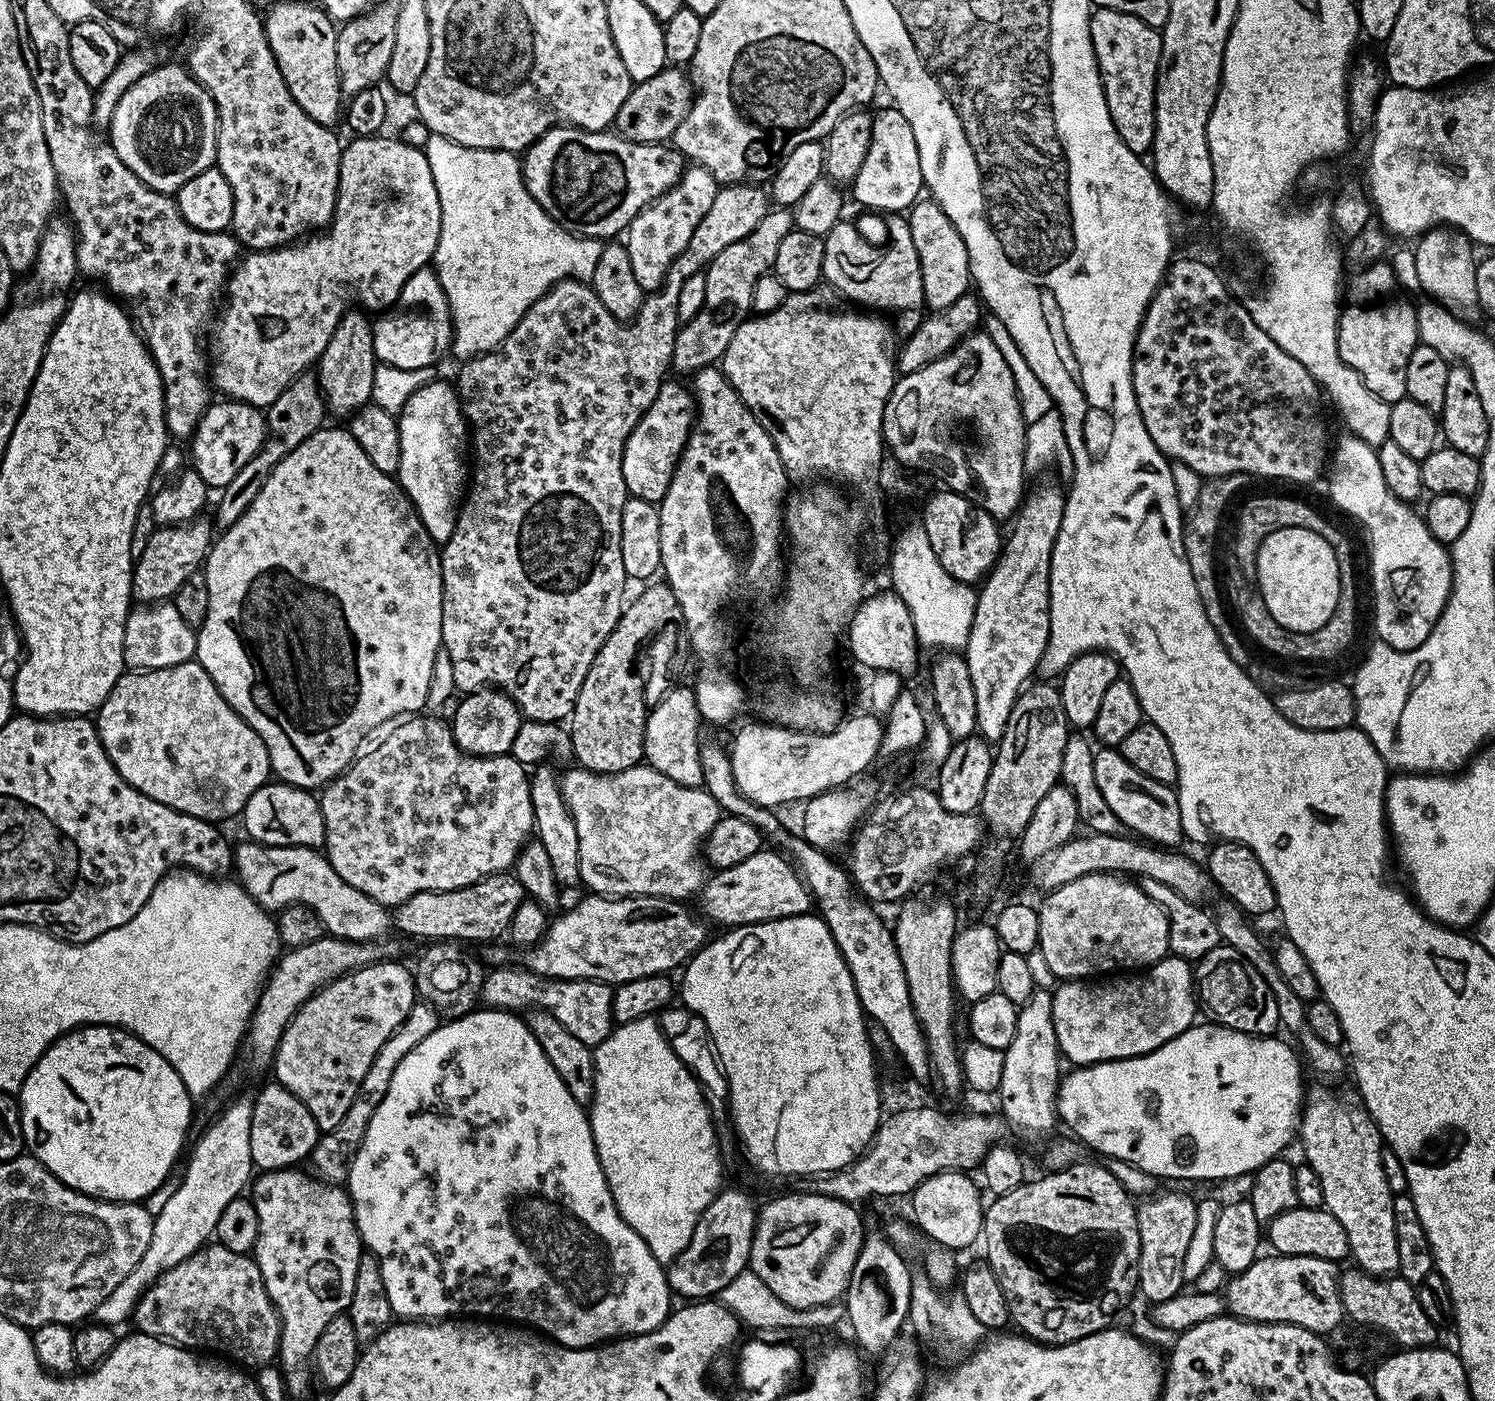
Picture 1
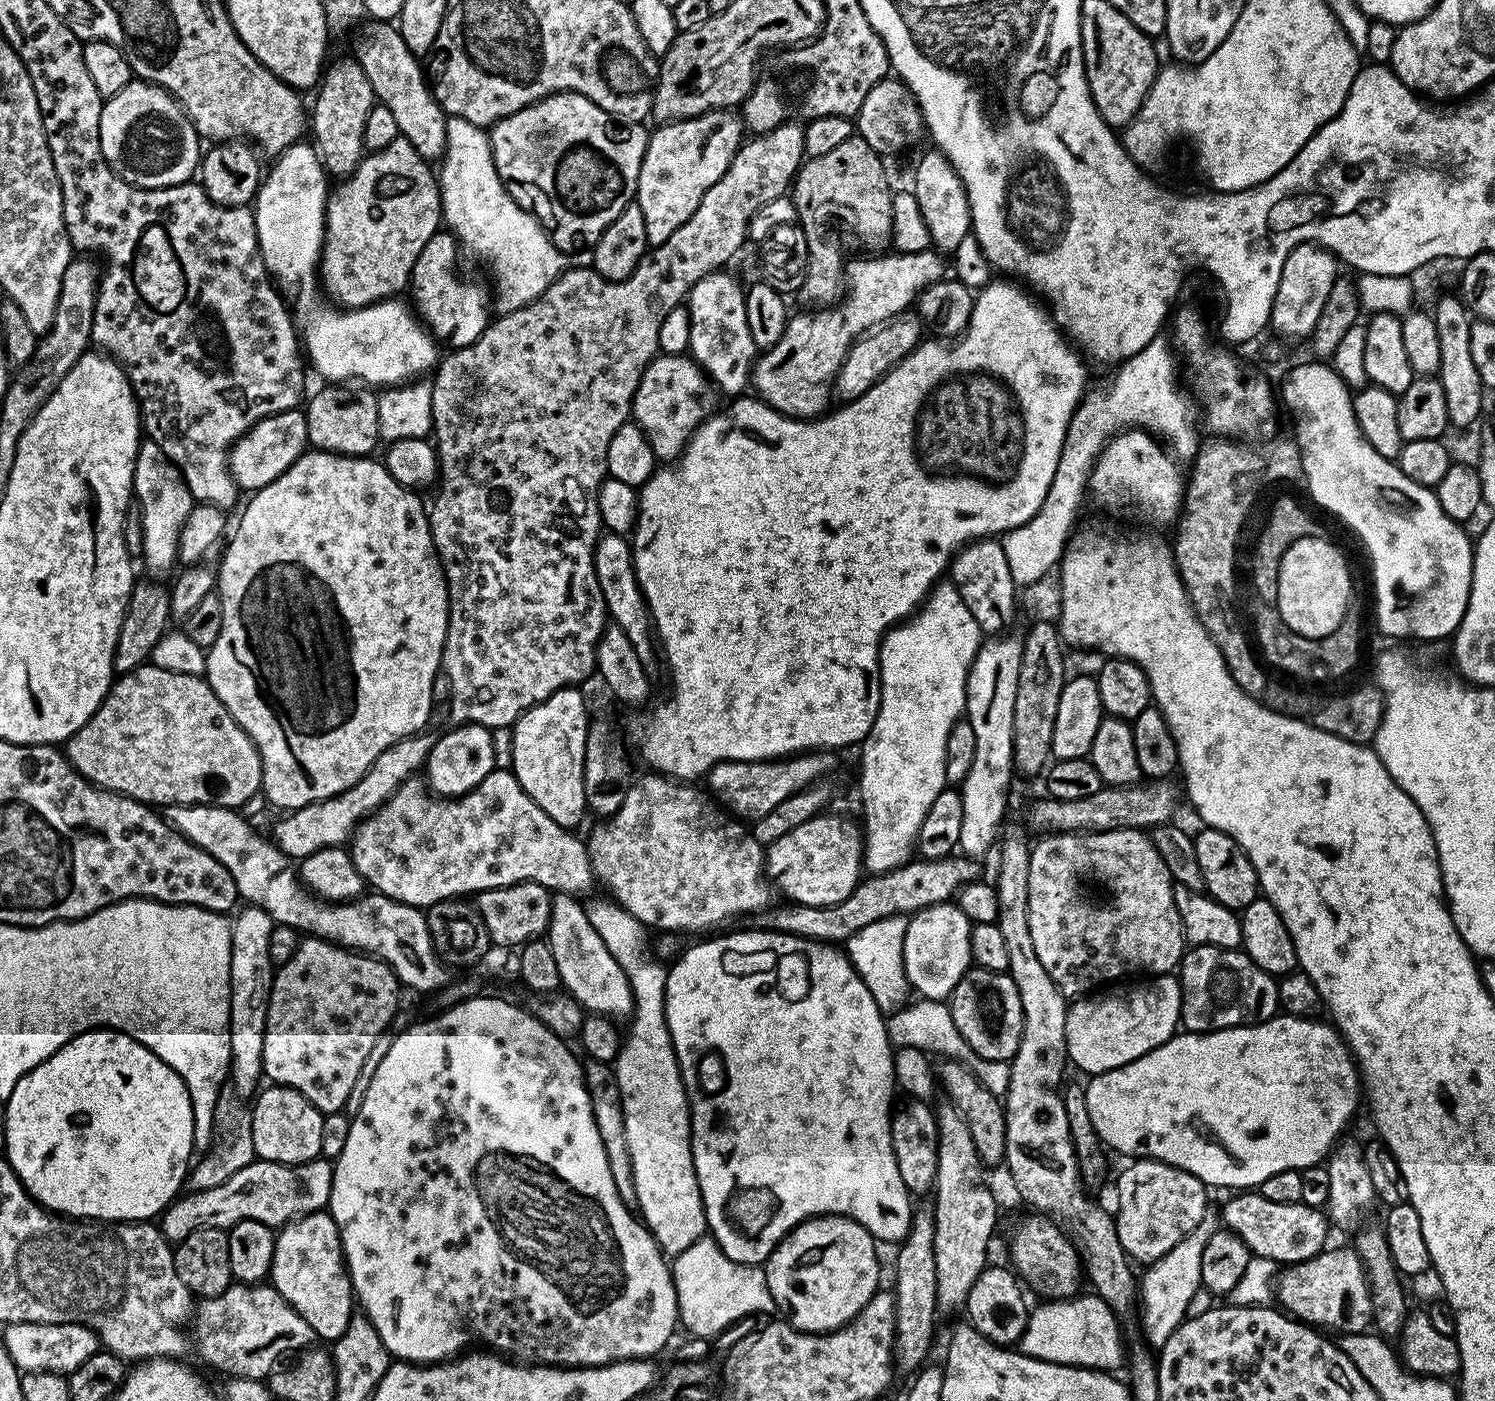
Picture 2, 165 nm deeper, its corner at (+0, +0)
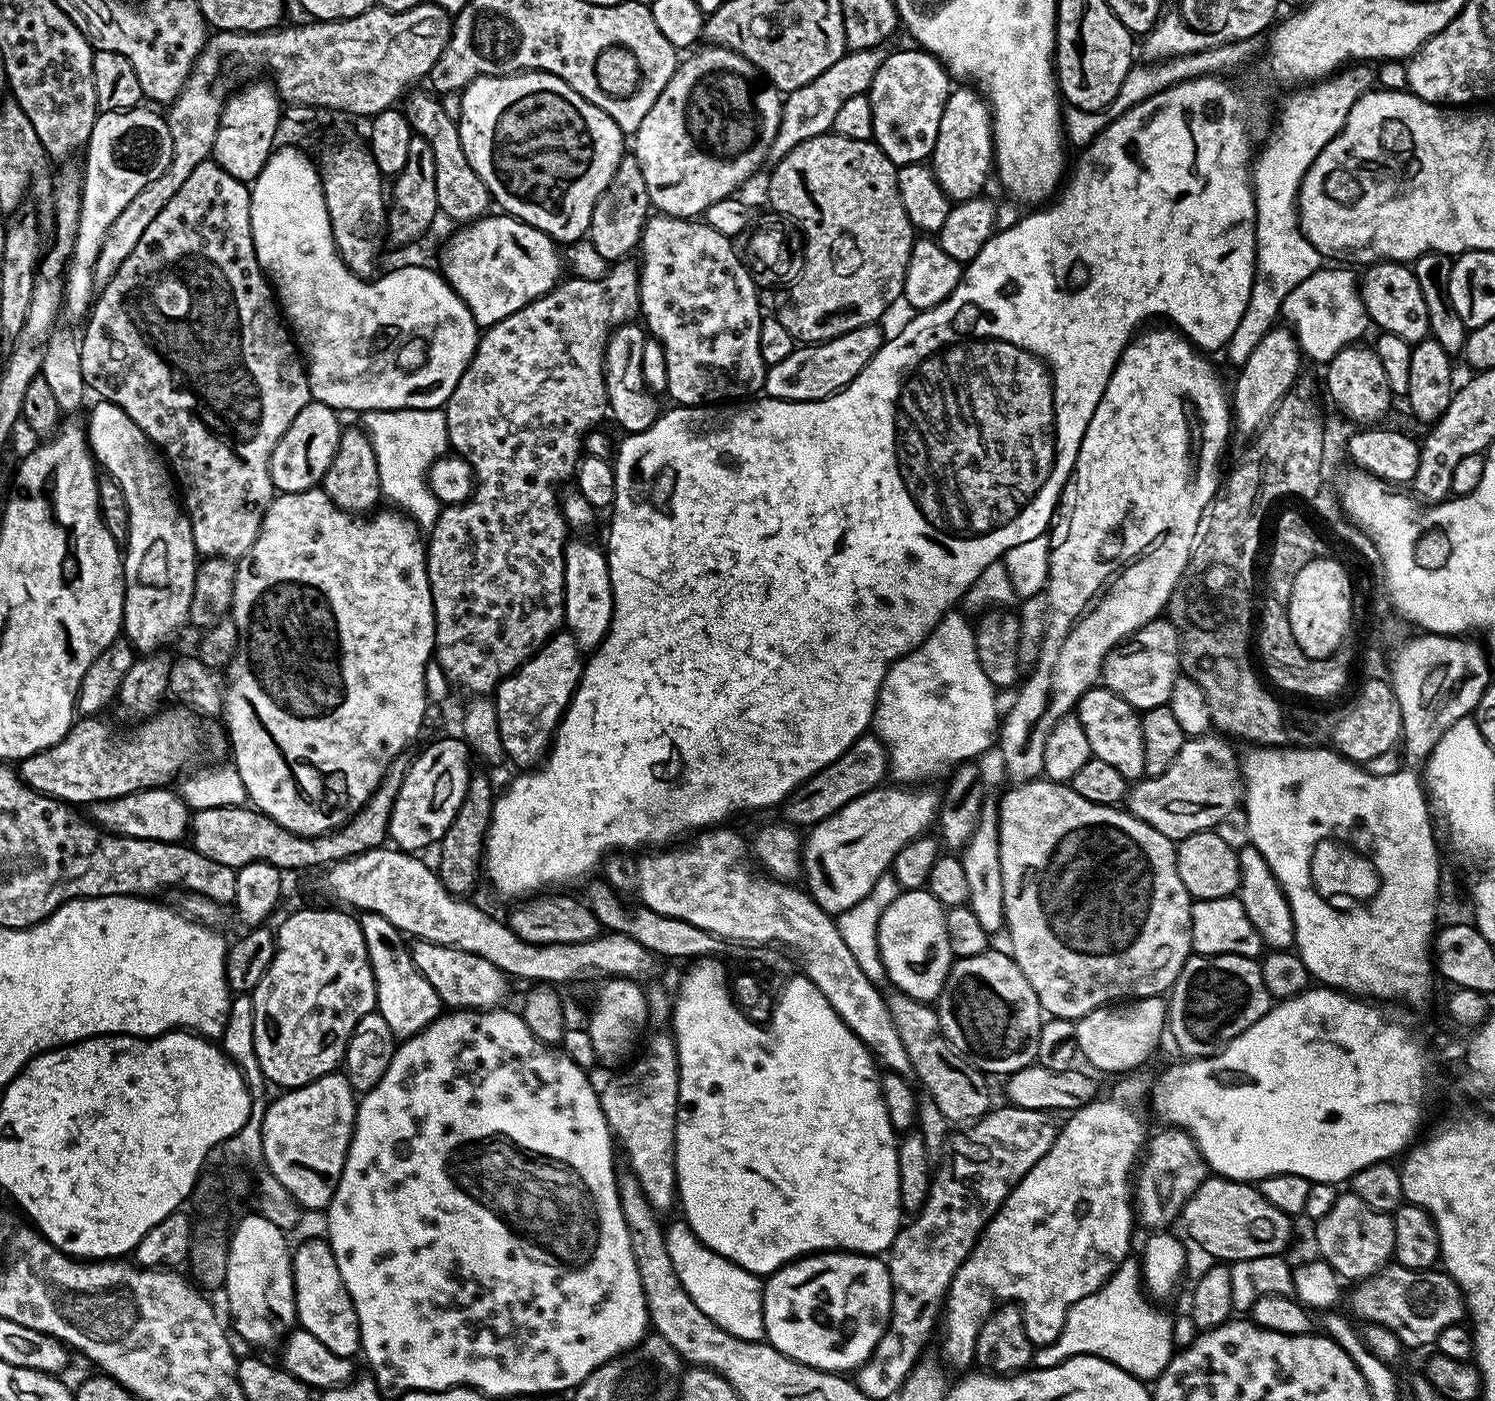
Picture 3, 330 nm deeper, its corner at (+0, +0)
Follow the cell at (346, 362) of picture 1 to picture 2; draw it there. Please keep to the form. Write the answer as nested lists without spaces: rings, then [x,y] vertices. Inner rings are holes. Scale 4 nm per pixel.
[[[324,386],[320,393],[307,401],[308,442],[317,452],[333,452],[339,456],[371,457],[376,443],[381,443],[380,427],[378,426],[378,396],[368,386]]]

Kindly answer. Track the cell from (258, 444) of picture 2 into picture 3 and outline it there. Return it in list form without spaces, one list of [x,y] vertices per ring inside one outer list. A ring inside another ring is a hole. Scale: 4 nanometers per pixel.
[[[317,400],[298,410],[298,418],[290,422],[286,434],[282,434],[278,446],[274,446],[274,454],[270,454],[268,469],[277,493],[310,490],[323,481],[326,470],[330,470],[330,462],[334,462],[334,450],[338,450],[342,431],[339,418],[337,409]]]

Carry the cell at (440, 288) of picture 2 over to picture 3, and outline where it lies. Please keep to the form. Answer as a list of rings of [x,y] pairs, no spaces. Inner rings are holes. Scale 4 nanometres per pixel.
[[[492,215],[457,227],[438,263],[444,280],[460,295],[480,326],[502,322],[502,318],[546,295],[562,280],[562,252],[557,241],[518,218]]]

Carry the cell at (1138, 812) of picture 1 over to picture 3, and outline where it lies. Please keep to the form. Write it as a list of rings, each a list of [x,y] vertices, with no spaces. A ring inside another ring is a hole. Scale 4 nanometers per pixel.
[[[1093,686],[1083,696],[1078,705],[1078,715],[1082,722],[1082,730],[1086,730],[1086,739],[1090,742],[1090,750],[1095,759],[1110,762],[1118,774],[1122,774],[1130,782],[1144,776],[1144,759],[1142,758],[1142,726],[1141,713],[1130,706],[1118,694],[1103,686]]]

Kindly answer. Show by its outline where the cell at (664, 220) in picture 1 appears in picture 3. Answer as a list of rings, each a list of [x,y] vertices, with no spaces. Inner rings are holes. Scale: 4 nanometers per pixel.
[[[704,46],[701,52],[695,52],[689,60],[677,63],[676,73],[634,134],[634,155],[646,181],[651,207],[661,215],[680,219],[695,219],[712,204],[731,197],[762,160],[769,159],[782,114],[782,93],[742,54],[715,46]]]

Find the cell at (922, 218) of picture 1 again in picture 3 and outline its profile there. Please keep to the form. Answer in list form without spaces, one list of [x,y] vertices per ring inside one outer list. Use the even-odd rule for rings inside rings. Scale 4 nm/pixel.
[[[956,86],[951,89],[945,109],[942,110],[930,167],[938,186],[942,186],[948,199],[953,202],[969,200],[985,191],[984,183],[988,175],[991,177],[994,172],[992,114],[987,100],[975,87]]]

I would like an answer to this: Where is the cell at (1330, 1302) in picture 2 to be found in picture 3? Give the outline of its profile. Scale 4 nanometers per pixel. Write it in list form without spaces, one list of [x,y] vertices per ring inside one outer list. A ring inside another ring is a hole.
[[[1389,1262],[1375,1276],[1359,1281],[1352,1292],[1353,1317],[1361,1316],[1368,1324],[1380,1324],[1392,1331],[1405,1349],[1435,1345],[1446,1326],[1465,1319],[1464,1293],[1459,1283],[1441,1270],[1415,1272],[1406,1266]]]

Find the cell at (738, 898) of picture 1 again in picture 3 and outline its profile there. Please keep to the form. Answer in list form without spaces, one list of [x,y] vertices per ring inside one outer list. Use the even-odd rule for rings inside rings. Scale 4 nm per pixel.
[[[881,786],[854,798],[842,810],[813,824],[803,837],[800,867],[806,891],[829,914],[850,910],[891,869],[892,860],[909,842],[933,827],[938,816],[937,789],[928,786]]]

